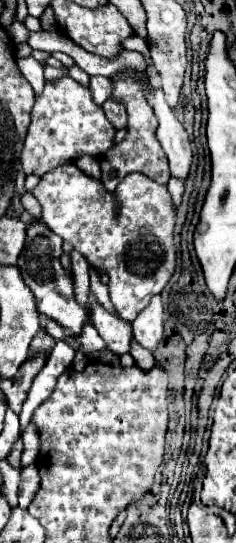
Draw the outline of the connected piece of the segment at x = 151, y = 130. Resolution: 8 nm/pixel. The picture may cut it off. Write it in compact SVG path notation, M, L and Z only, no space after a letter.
M114 79L112 97L122 101L128 109L128 125L126 125L128 133L126 133L124 141L116 143L116 147L112 147L112 151L108 151L108 155L104 155L100 159L102 183L108 191L114 191L116 185L120 183L120 179L132 171L140 171L158 183L168 183L168 179L170 179L168 159L164 155L164 149L160 147L160 141L156 139L156 117L154 117L152 107L146 103L146 99L142 95L142 87L144 85L134 79Z

